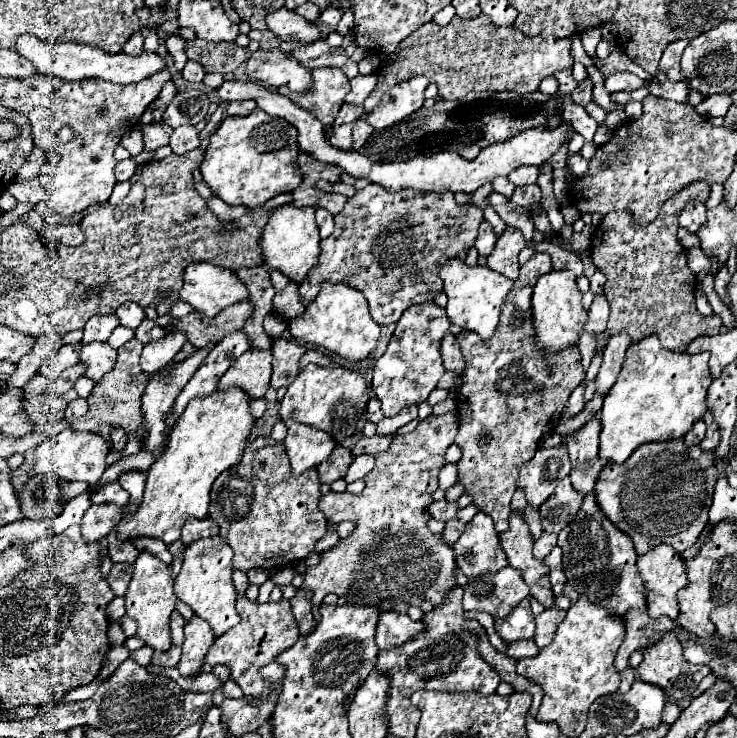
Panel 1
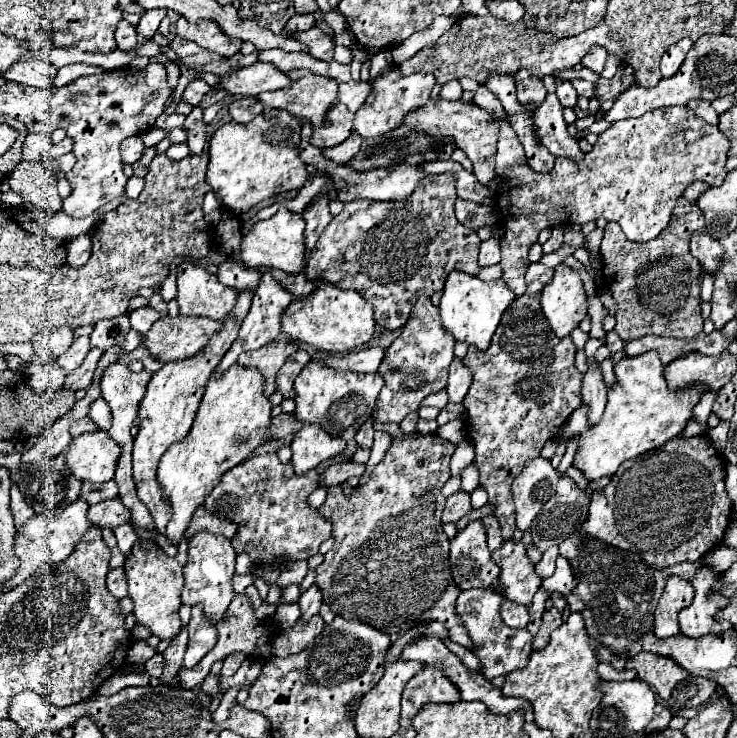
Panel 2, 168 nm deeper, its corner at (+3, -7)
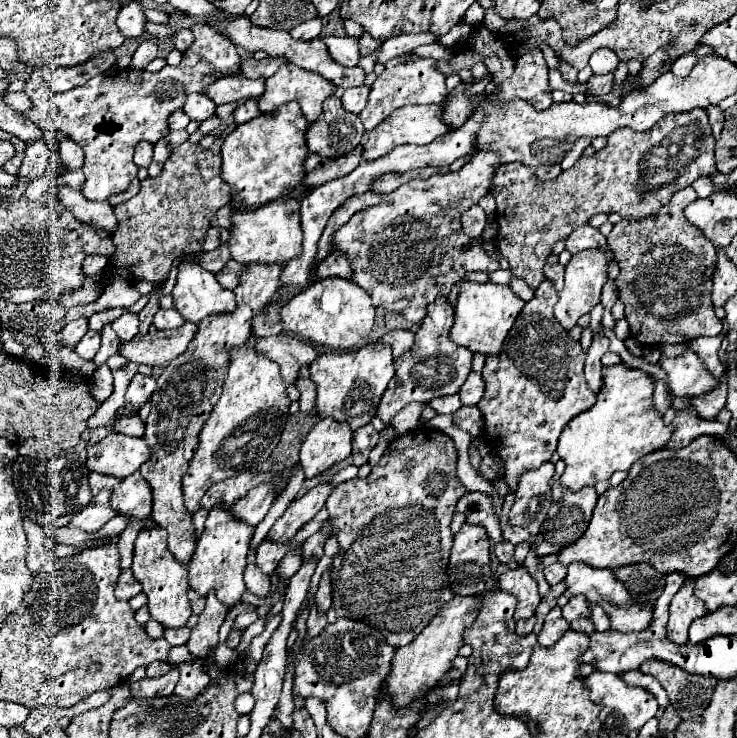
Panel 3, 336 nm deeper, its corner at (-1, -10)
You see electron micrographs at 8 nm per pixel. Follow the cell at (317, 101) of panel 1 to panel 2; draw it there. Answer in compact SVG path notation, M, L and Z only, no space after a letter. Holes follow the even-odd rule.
M293 69L293 73L287 73L287 77L291 79L289 89L261 93L259 101L263 107L287 109L295 117L319 127L327 109L337 103L339 83L305 69Z

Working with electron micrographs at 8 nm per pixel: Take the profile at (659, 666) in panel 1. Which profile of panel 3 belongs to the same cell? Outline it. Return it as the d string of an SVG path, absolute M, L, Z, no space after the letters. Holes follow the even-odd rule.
M645 660L639 670L659 680L659 684L667 690L673 708L683 720L701 716L701 712L709 706L717 684L717 680L711 676L687 674L681 672L681 668L673 668L673 664L665 664L661 660Z

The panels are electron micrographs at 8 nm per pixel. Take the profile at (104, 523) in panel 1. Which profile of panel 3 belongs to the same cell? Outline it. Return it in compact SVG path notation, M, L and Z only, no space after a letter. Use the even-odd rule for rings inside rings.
M135 472L119 484L119 488L111 494L109 504L123 516L147 520L151 514L151 488L145 478Z

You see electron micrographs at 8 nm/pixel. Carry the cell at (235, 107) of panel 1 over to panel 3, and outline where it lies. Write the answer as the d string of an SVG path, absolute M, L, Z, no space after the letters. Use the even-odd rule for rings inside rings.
M245 100L241 106L237 106L237 110L233 112L233 118L235 118L235 124L245 124L245 122L249 122L249 120L253 120L253 118L257 118L257 116L261 116L261 112L259 112L259 108L257 108L257 100Z

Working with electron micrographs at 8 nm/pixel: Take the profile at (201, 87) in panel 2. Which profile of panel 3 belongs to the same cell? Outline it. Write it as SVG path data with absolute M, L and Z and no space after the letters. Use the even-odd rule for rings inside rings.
M197 92L197 94L189 94L187 96L187 102L183 106L183 112L191 118L191 120L197 120L197 122L203 122L207 118L213 116L215 112L215 102L211 98L207 98L203 92Z

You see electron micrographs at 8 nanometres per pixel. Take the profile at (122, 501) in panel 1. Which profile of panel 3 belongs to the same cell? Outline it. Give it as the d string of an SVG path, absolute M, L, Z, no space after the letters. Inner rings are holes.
M91 472L91 474L89 474L89 486L91 486L91 492L97 494L97 492L103 490L103 488L115 490L115 488L119 486L119 480L113 478L113 476L103 476L103 474L95 474L95 472Z

